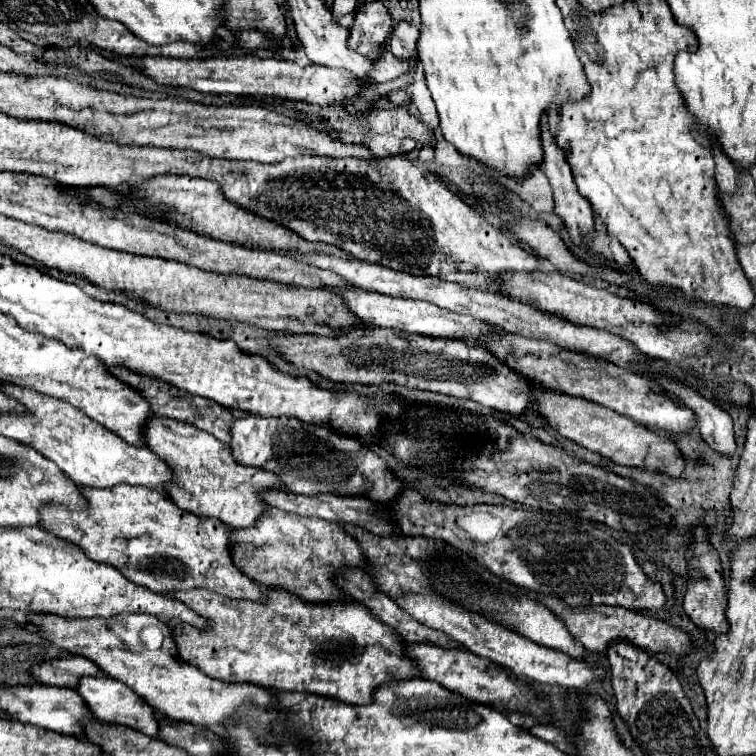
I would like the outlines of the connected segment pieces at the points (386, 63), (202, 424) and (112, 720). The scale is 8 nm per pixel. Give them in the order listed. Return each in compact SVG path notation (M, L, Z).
M385 50L375 62L373 62L373 80L375 82L389 82L399 76L403 76L409 70L409 64L403 58L393 56L389 50Z
M109 368L109 372L119 378L121 382L129 384L133 390L137 390L141 396L145 396L145 400L149 400L149 406L153 408L155 416L169 416L173 420L181 420L181 422L189 422L193 426L197 426L199 430L205 430L209 434L213 434L217 440L229 444L229 428L233 424L233 416L225 406L213 404L213 400L201 400L201 396L189 396L189 392L181 392L179 388L173 388L171 384L165 384L163 380L153 380L149 376L141 376L135 372L129 372L127 368Z
M97 674L97 676L83 676L77 684L77 692L79 696L85 700L85 704L89 704L89 712L93 712L93 718L105 724L119 724L119 726L127 726L133 728L141 734L147 736L157 736L159 732L159 722L153 716L153 708L149 704L145 704L131 688L127 688L123 682L117 682L105 674Z

